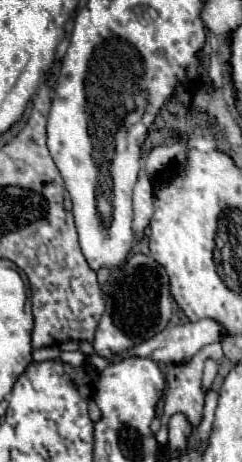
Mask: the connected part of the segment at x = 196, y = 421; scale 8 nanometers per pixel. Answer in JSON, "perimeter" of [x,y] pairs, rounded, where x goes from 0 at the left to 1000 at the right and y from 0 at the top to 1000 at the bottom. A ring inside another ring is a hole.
{"perimeter":[[[860,745],[843,749],[785,784],[694,792],[686,801],[686,874],[678,874],[678,900],[669,900],[669,926],[645,939],[653,957],[678,965],[678,926],[686,913],[719,896],[760,896],[785,913],[785,922],[826,922],[835,913],[835,887],[843,887],[843,853],[835,853],[835,801],[851,779],[917,779],[917,749],[909,745]]]}

